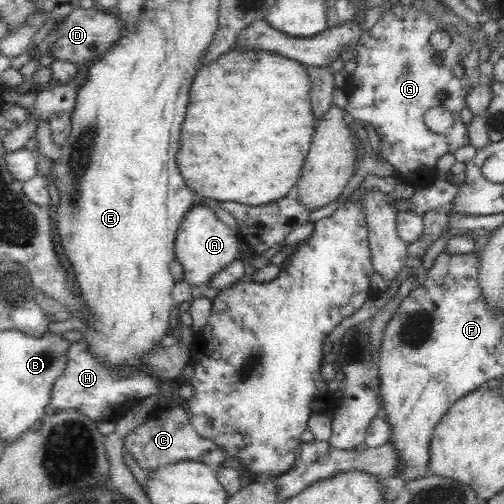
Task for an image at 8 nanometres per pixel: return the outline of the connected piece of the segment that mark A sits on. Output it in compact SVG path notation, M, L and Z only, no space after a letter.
M196 200L180 221L175 238L175 252L184 266L184 280L193 286L206 288L212 276L239 258L239 237L221 221L208 204Z

